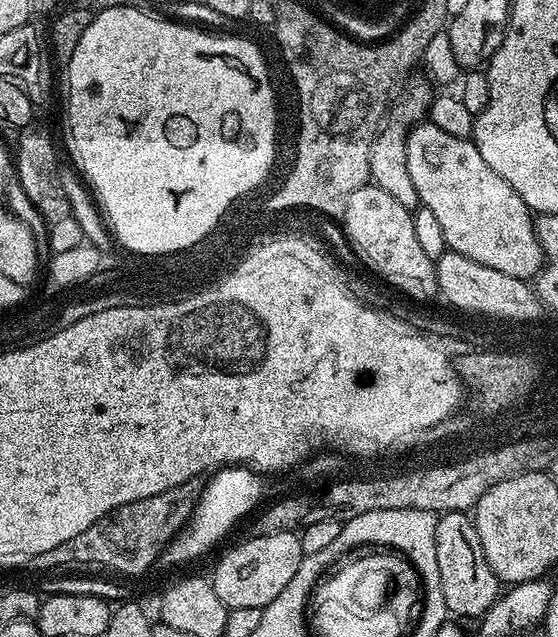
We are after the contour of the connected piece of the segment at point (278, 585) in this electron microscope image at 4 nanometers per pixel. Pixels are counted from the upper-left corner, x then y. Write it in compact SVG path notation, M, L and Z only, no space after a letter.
M269 532L255 534L249 540L236 544L216 564L210 574L213 590L225 606L234 608L264 608L294 578L304 557L300 537L296 532Z

